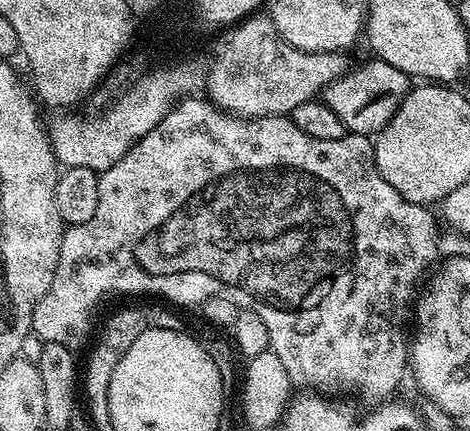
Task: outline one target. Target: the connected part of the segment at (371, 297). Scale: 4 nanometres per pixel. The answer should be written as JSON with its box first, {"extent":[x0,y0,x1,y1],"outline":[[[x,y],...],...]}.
{"extent":[32,95,440,403],"outline":[[[190,95],[178,102],[170,112],[166,113],[160,123],[156,123],[156,127],[152,127],[152,131],[148,131],[148,135],[144,135],[134,146],[129,149],[120,160],[112,167],[108,167],[100,174],[98,178],[98,202],[96,203],[96,215],[92,215],[92,219],[88,219],[88,223],[80,223],[79,225],[69,226],[62,234],[62,246],[60,247],[60,255],[58,256],[58,265],[54,268],[52,275],[52,283],[48,287],[48,291],[44,295],[44,299],[40,299],[34,308],[32,315],[32,323],[38,323],[37,327],[32,330],[36,336],[44,333],[44,342],[63,344],[64,347],[71,351],[78,351],[82,345],[82,328],[90,321],[90,312],[94,309],[94,304],[101,299],[105,293],[159,293],[162,297],[167,297],[170,301],[175,301],[178,305],[194,305],[201,306],[202,302],[209,297],[219,297],[220,299],[228,299],[232,303],[238,305],[239,310],[247,313],[255,313],[260,315],[264,327],[268,327],[268,335],[270,336],[269,352],[275,353],[280,359],[280,363],[284,363],[284,371],[288,371],[291,386],[311,385],[311,390],[326,391],[322,389],[355,389],[358,393],[363,393],[368,400],[374,401],[370,403],[378,403],[383,399],[391,398],[398,384],[402,381],[402,372],[405,374],[408,369],[408,325],[406,329],[406,320],[412,317],[412,302],[416,297],[416,289],[414,293],[414,284],[418,280],[423,280],[424,274],[439,260],[440,252],[437,249],[437,241],[440,234],[439,218],[434,218],[430,214],[431,210],[424,205],[417,205],[408,199],[404,199],[404,195],[400,195],[400,191],[396,191],[396,187],[392,187],[392,183],[388,183],[388,179],[384,179],[384,175],[380,175],[380,171],[376,167],[376,159],[374,158],[374,143],[367,134],[347,132],[346,136],[340,139],[312,139],[312,135],[304,135],[304,131],[300,131],[300,127],[296,127],[296,123],[291,121],[289,116],[281,117],[235,117],[233,113],[225,112],[218,108],[213,101],[203,99],[201,101],[198,95]]]}

